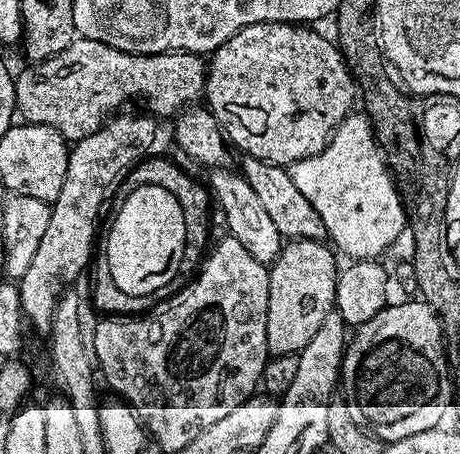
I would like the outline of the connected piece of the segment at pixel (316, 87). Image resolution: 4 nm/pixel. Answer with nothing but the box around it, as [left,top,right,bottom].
[204,21,360,167]

